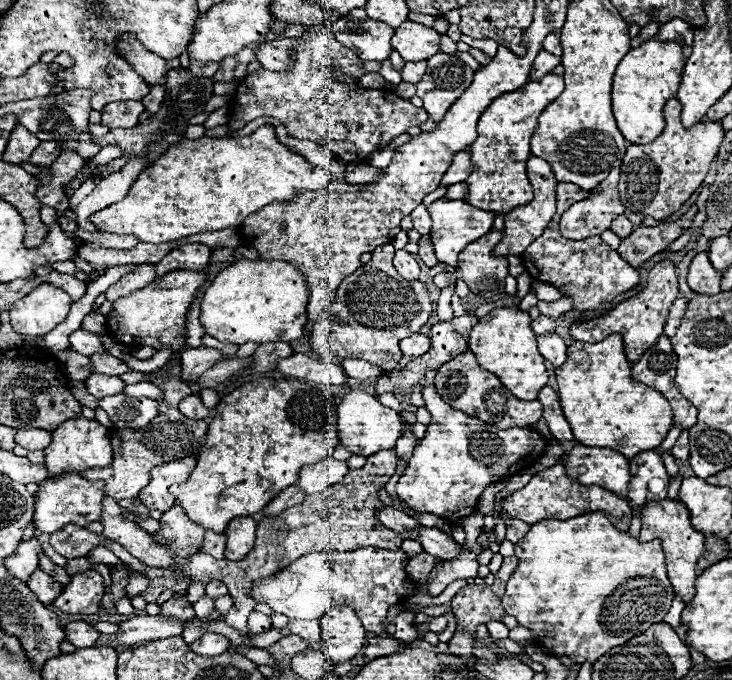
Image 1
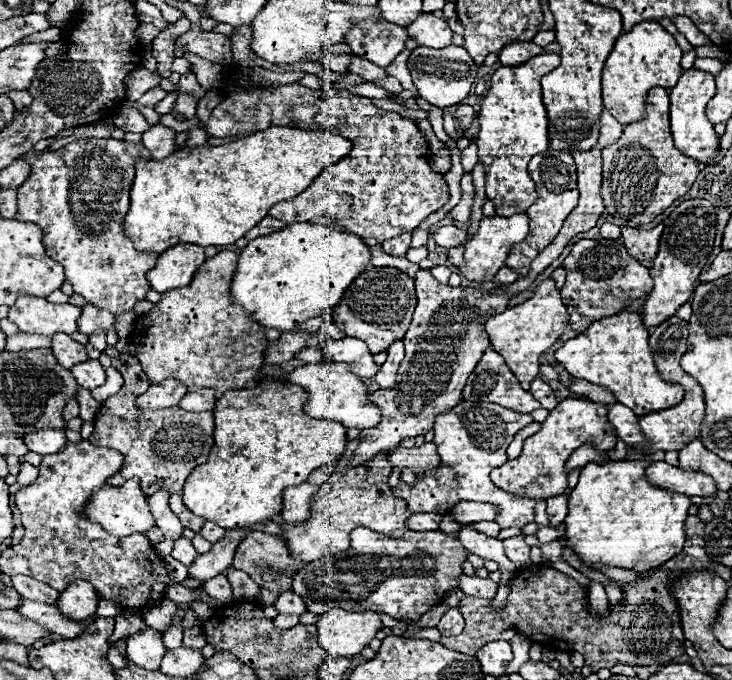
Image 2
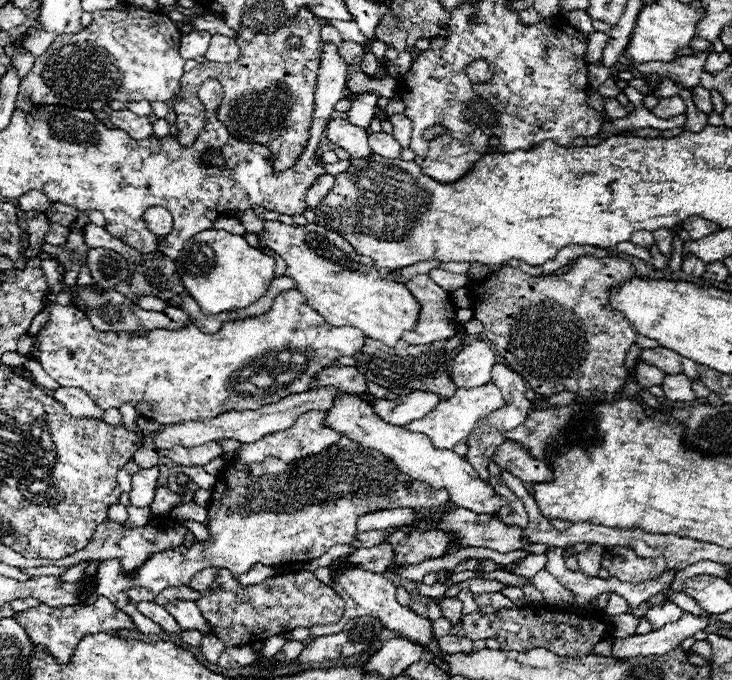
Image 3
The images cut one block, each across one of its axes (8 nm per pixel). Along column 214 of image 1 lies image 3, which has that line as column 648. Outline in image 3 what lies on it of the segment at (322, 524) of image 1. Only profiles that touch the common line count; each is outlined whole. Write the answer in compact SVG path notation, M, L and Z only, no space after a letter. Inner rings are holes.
M614 546L606 548L606 554L602 556L602 568L606 568L610 576L616 576L622 582L640 584L646 580L656 580L666 572L668 564L664 556L638 558L630 548Z

